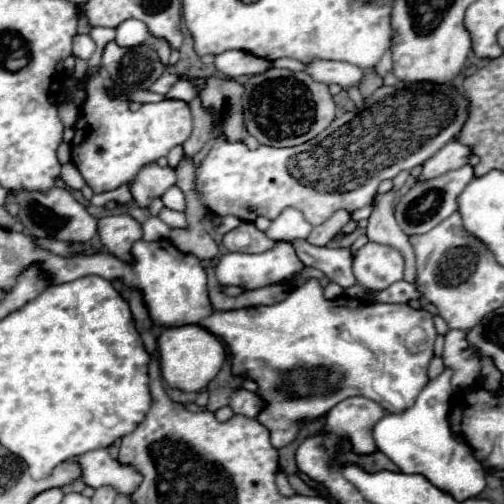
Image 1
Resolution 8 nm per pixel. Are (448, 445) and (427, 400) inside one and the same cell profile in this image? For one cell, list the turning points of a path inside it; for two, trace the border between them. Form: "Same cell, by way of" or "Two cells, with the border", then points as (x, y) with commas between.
Same cell, by way of (425, 422)

